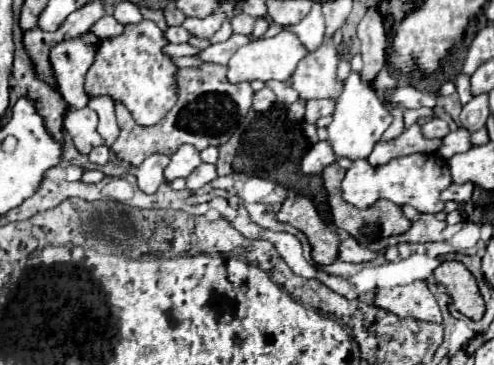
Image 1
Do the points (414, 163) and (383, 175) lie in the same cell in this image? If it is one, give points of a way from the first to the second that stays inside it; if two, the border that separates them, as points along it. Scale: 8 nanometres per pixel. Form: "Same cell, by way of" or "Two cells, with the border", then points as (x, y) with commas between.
Same cell, by way of (399, 170)

